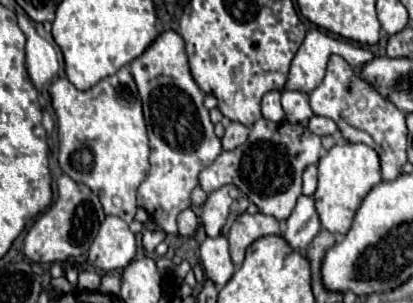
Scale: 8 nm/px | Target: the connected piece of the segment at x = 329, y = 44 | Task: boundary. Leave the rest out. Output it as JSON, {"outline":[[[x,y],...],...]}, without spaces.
{"outline":[[[308,30],[304,42],[300,44],[292,60],[288,84],[284,86],[284,90],[300,90],[300,92],[314,90],[322,82],[326,72],[326,62],[332,54],[342,56],[352,68],[360,68],[364,62],[374,58],[372,52],[360,46],[334,40],[326,34],[320,34],[318,30]]]}

